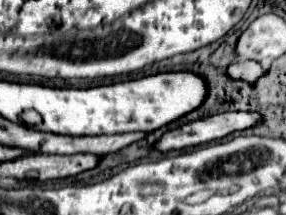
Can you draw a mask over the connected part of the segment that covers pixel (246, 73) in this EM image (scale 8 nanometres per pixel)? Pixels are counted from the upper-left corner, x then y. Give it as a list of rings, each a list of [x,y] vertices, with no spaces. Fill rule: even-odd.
[[[239,60],[227,68],[227,76],[235,78],[235,80],[247,80],[247,82],[255,82],[265,72],[267,70],[255,60]]]

